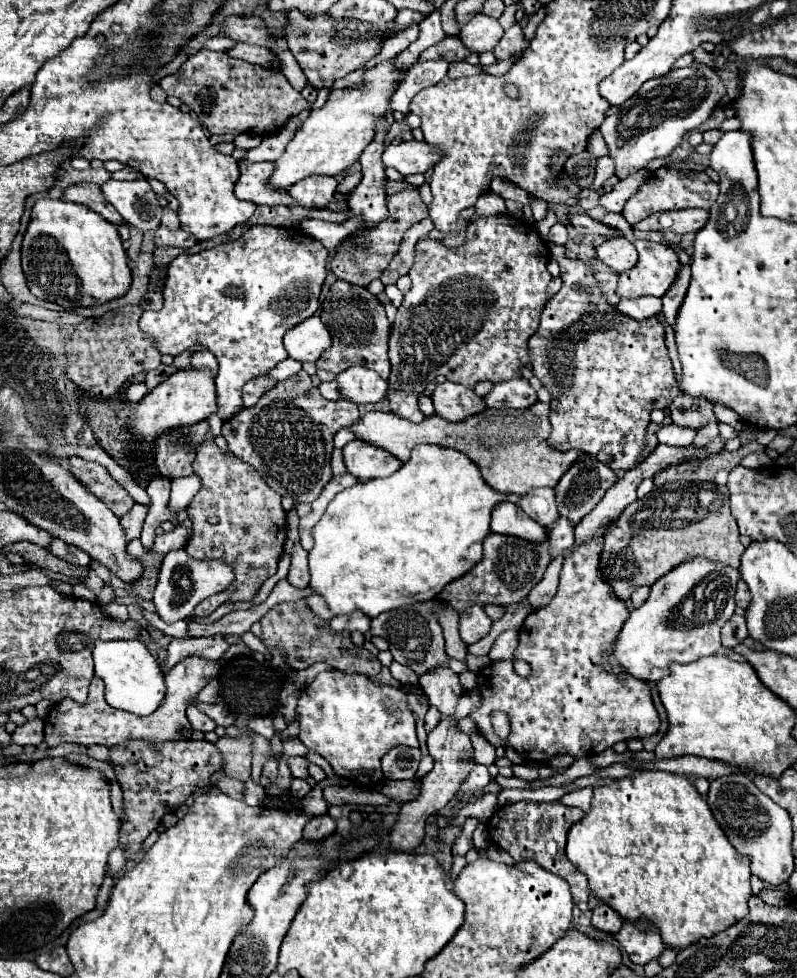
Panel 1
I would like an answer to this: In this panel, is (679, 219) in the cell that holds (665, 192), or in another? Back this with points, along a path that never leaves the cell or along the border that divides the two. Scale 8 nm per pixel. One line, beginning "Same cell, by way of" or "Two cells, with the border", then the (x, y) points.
Two cells, with the border (632, 226), (634, 226), (634, 224), (637, 224), (638, 222), (641, 222), (650, 214), (655, 214), (656, 212), (683, 210), (686, 208), (709, 209)

